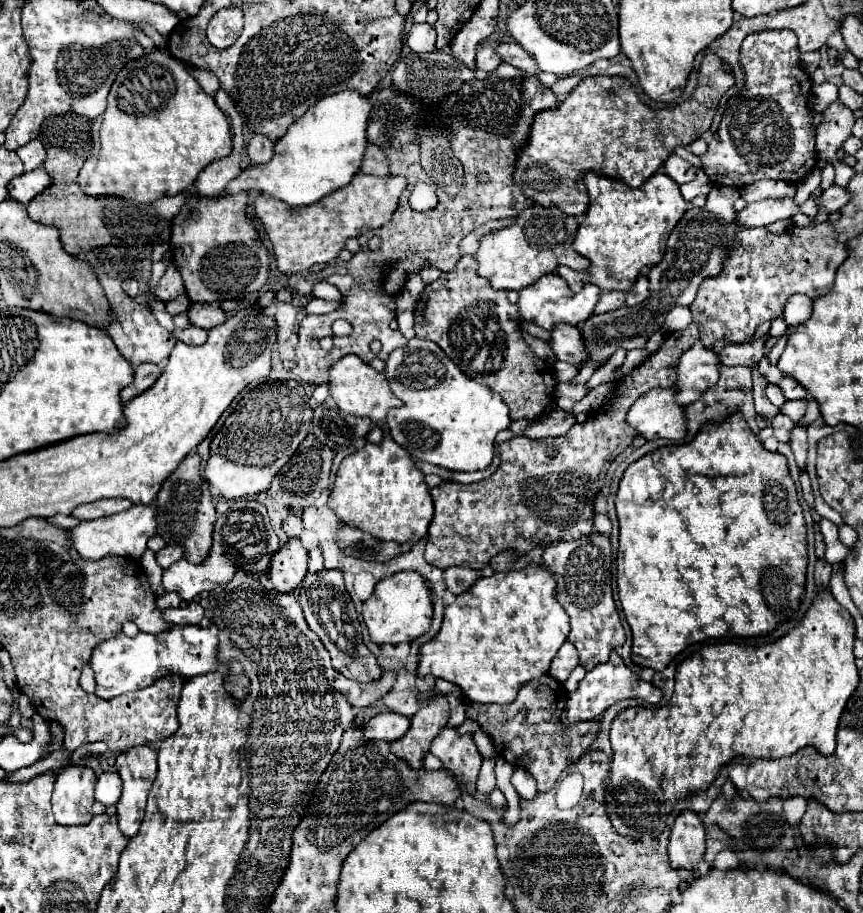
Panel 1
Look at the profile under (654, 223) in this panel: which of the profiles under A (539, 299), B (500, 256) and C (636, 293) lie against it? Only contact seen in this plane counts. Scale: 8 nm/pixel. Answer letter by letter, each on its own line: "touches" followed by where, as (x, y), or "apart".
A: touches (580, 288)
B: touches (578, 253)
C: touches (633, 283)

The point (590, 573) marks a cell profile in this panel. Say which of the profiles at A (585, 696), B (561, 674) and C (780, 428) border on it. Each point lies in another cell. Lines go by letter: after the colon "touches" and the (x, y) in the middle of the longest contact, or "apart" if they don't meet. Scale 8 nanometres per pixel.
A: touches (602, 662)
B: touches (575, 648)
C: apart

